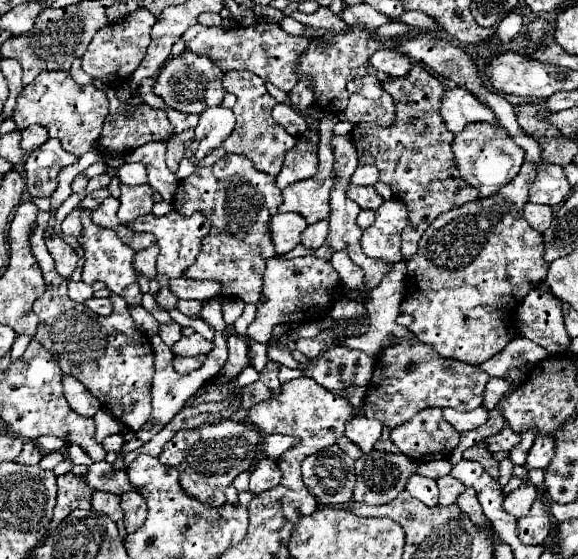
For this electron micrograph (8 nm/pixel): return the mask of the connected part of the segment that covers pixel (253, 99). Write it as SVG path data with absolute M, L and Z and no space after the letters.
M227 71L223 77L223 87L237 97L237 103L233 107L237 123L229 139L223 141L223 149L227 153L241 153L249 157L259 171L275 177L277 171L281 169L285 151L289 151L289 147L293 147L297 139L291 137L287 131L283 131L279 123L273 123L269 107L269 99L273 97L267 93L265 81L261 81L257 75L249 75L247 71Z

